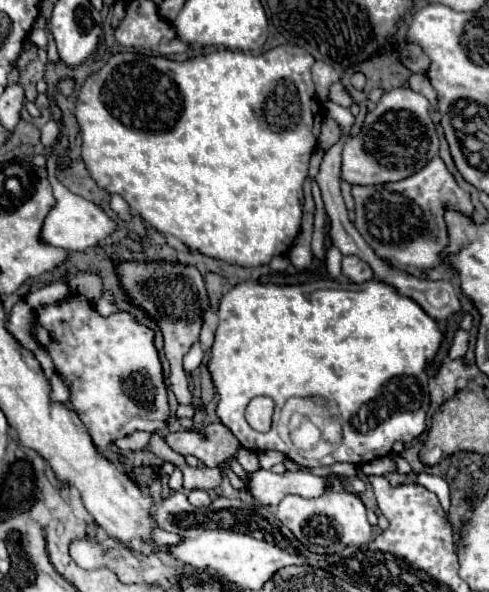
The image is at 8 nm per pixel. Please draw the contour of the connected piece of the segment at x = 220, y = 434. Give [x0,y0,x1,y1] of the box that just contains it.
[166,423,240,467]

